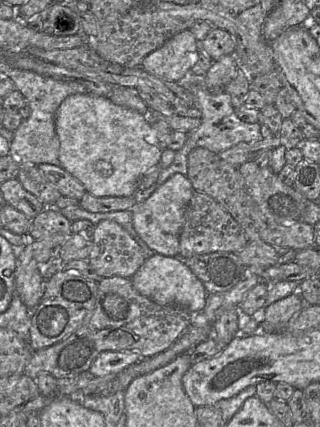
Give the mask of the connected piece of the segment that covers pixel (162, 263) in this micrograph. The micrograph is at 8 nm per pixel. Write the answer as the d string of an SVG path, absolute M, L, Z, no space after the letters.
M158 253L145 259L142 266L130 278L134 288L143 296L161 305L176 305L191 314L199 313L206 304L207 291L202 282L183 261L185 258L169 257Z

